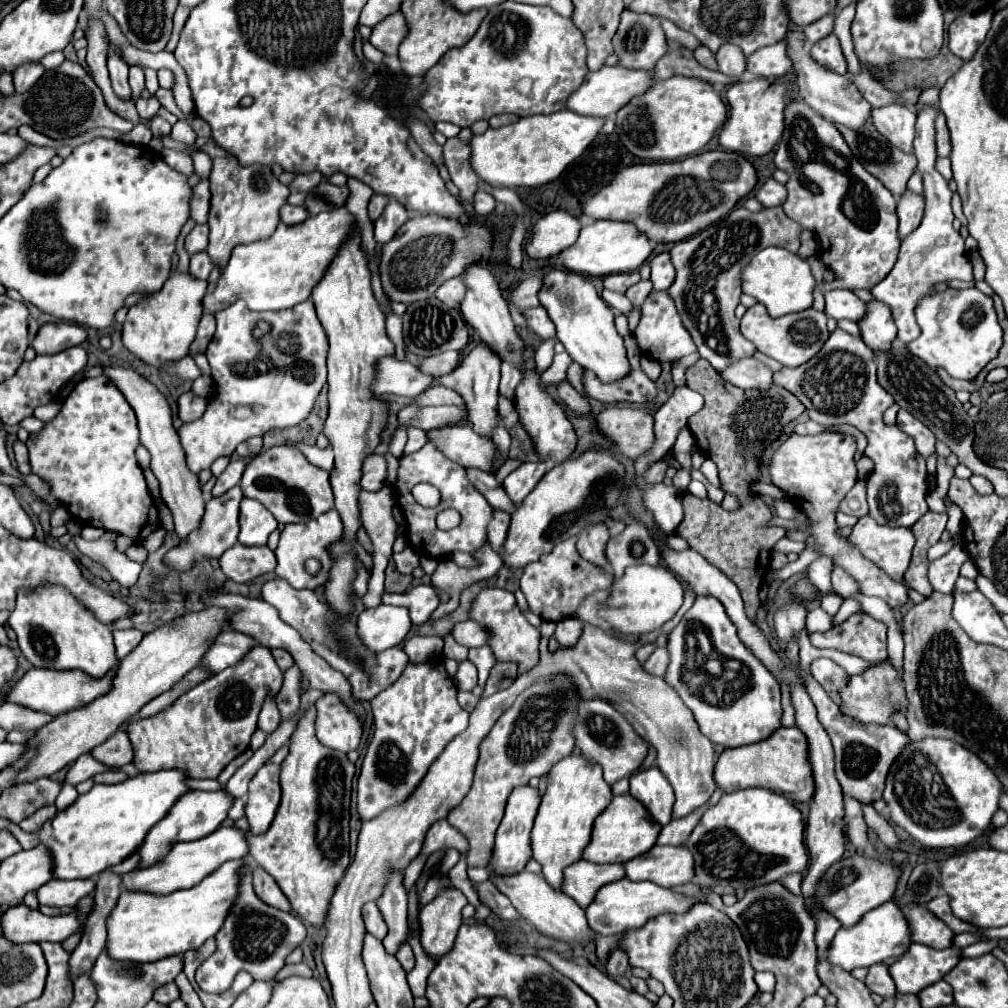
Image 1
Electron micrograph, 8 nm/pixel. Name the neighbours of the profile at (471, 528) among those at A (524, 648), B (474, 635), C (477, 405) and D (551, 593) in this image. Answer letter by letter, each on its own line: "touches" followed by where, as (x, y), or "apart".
A: apart
B: apart
C: apart
D: apart

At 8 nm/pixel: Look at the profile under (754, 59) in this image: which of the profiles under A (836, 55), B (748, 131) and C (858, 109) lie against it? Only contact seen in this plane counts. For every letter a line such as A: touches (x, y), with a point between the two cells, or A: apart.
A: apart
B: touches (766, 77)
C: touches (788, 55)

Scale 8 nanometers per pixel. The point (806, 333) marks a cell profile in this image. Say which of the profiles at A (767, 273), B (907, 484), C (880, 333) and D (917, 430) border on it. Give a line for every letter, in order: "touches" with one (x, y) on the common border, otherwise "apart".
A: touches (783, 314)
B: touches (807, 360)
C: apart
D: apart

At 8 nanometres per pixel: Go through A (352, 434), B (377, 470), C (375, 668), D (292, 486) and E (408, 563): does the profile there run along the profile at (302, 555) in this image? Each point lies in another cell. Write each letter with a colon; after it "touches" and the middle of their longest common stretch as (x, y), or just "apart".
A: touches (335, 544)
B: apart
C: touches (293, 586)
D: touches (311, 518)
E: apart

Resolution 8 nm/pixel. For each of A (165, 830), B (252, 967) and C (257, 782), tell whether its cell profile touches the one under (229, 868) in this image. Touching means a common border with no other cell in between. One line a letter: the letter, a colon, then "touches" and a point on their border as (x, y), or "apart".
A: apart
B: touches (234, 899)
C: apart

